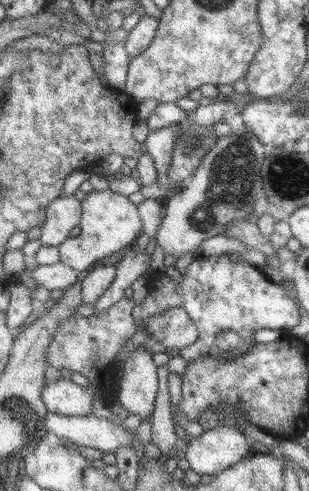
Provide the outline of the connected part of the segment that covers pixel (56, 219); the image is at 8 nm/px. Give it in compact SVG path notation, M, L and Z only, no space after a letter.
M60 195L45 210L45 219L40 226L40 244L58 247L64 239L69 238L69 231L79 223L80 203L73 195Z

